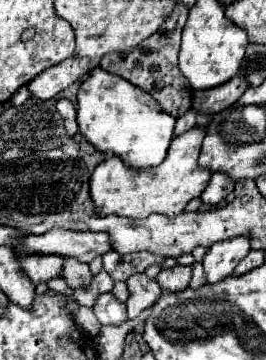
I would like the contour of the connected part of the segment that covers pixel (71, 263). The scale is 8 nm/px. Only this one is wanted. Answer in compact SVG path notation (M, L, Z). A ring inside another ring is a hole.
M62 257L64 259L64 267L62 267L62 277L68 283L68 287L72 289L86 289L94 275L88 269L88 263L80 263L74 257Z

